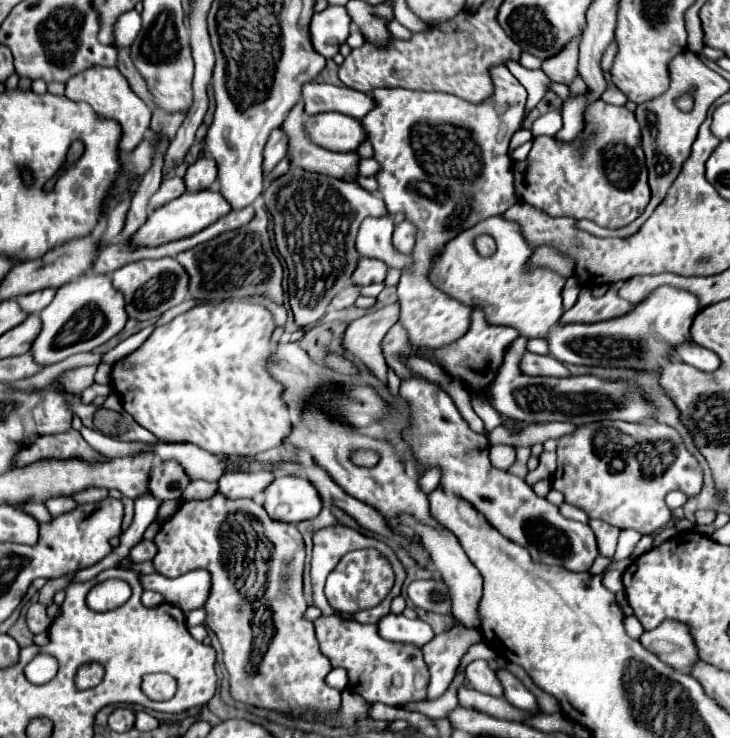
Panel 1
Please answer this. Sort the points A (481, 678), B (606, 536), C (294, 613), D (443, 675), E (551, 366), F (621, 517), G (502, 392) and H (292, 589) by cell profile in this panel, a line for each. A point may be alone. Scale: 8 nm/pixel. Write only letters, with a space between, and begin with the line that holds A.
A
B
C H
D
E
F
G

